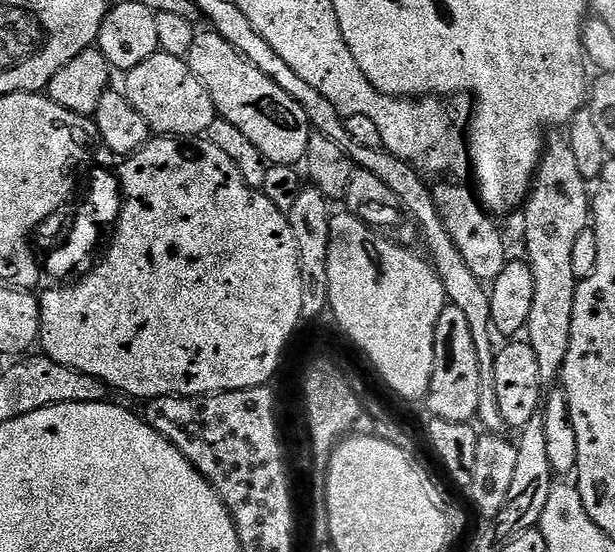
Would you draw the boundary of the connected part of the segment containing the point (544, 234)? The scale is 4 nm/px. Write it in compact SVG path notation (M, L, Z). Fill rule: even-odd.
M562 132L551 133L545 139L542 160L538 163L537 175L524 203L527 254L525 257L536 280L536 296L532 300L532 312L526 322L524 334L530 347L536 352L536 360L540 364L540 376L546 384L550 384L553 378L555 381L561 375L562 365L568 356L568 344L572 340L573 308L580 281L574 271L576 240L580 240L580 232L587 230L592 222L592 190L586 186L589 186L587 179L582 178L580 174L580 164L576 164L576 152L570 146L569 137Z

